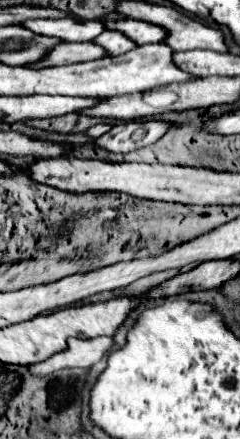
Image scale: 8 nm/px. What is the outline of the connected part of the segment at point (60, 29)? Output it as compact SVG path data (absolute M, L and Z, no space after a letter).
M29 19L21 23L37 35L59 37L63 41L93 41L105 31L103 21L79 21L79 19Z

